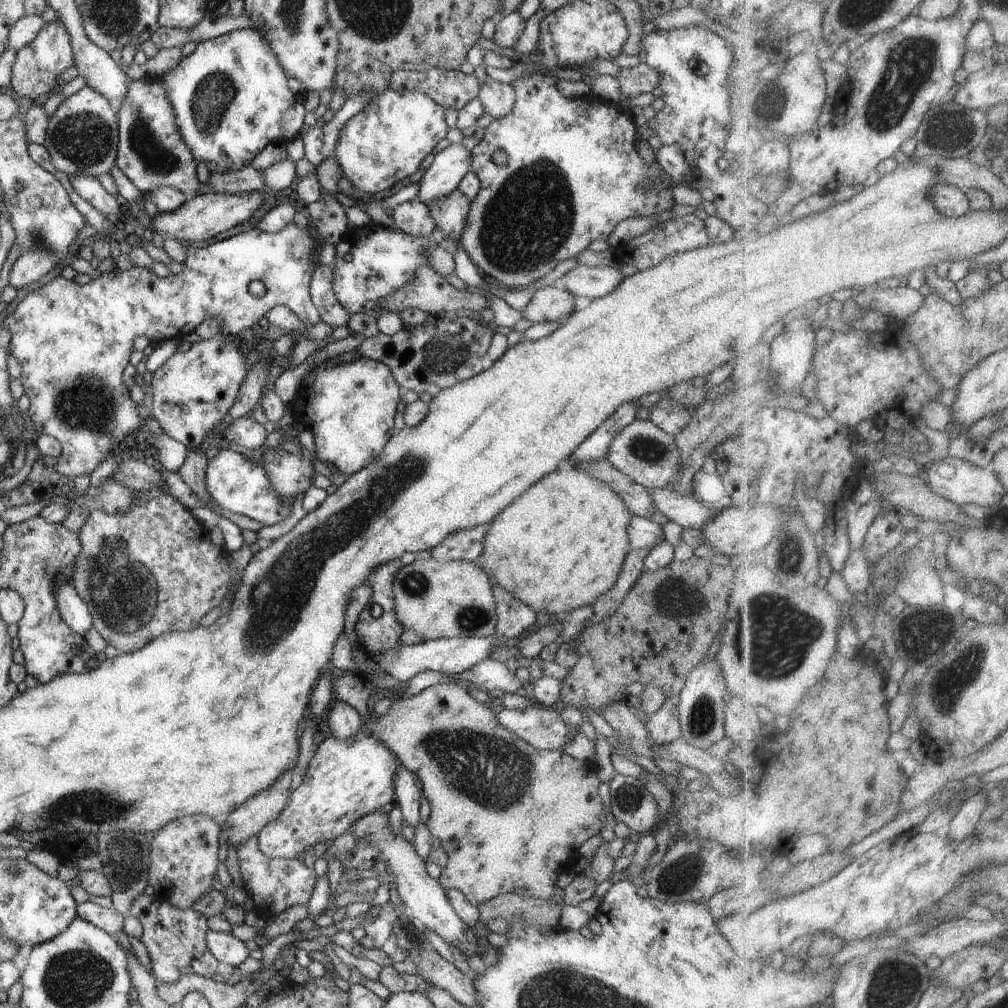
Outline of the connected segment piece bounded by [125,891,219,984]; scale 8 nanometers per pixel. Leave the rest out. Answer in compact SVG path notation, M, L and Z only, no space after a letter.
M150 891L140 895L125 916L134 916L142 923L143 932L139 938L149 952L150 969L156 983L175 983L183 974L194 973L211 977L216 973L219 960L206 944L206 933L210 930L207 918L196 909L180 910L168 899L156 898Z

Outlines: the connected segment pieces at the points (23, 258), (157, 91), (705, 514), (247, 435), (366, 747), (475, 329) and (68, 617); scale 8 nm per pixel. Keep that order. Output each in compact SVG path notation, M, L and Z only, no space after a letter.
M24 251L11 268L9 284L22 290L28 284L38 282L44 274L55 267L53 253L44 251Z
M256 28L236 29L216 38L199 42L190 56L158 77L131 80L126 98L116 105L118 144L115 165L141 193L167 186L194 197L203 191L196 177L196 166L205 162L211 173L237 171L249 165L268 144L295 139L302 128L306 108L302 95L293 94L270 45Z
M666 487L649 490L655 510L662 512L668 520L683 526L684 529L698 529L716 511L711 511L690 495L668 490Z
M251 415L240 417L239 419L232 419L226 426L225 436L229 442L240 444L248 450L260 449L264 446L267 432L264 425L261 425Z
M365 734L363 737L342 740L332 735L319 743L309 761L303 782L291 794L286 808L257 834L259 849L270 858L296 859L306 848L336 839L361 816L376 809L388 809L394 803L393 778L402 764L390 747L379 738Z
M434 313L421 325L403 326L395 335L378 333L368 337L356 352L357 356L388 366L401 391L428 392L435 397L441 390L467 381L483 371L482 357L487 353L494 333L494 327L482 320Z
M58 577L57 580L53 595L58 612L74 632L84 636L93 627L92 615L87 604L74 588L72 581L62 583L62 577Z

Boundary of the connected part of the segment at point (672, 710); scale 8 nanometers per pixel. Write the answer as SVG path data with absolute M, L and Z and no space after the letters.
M667 697L664 704L645 723L652 740L665 745L682 736L677 699Z

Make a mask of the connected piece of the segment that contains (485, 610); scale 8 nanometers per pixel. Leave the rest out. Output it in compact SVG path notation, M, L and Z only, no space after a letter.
M430 556L401 566L393 576L393 612L405 628L416 632L422 641L449 638L491 637L495 634L497 614L493 584L488 575L473 561L439 561Z

